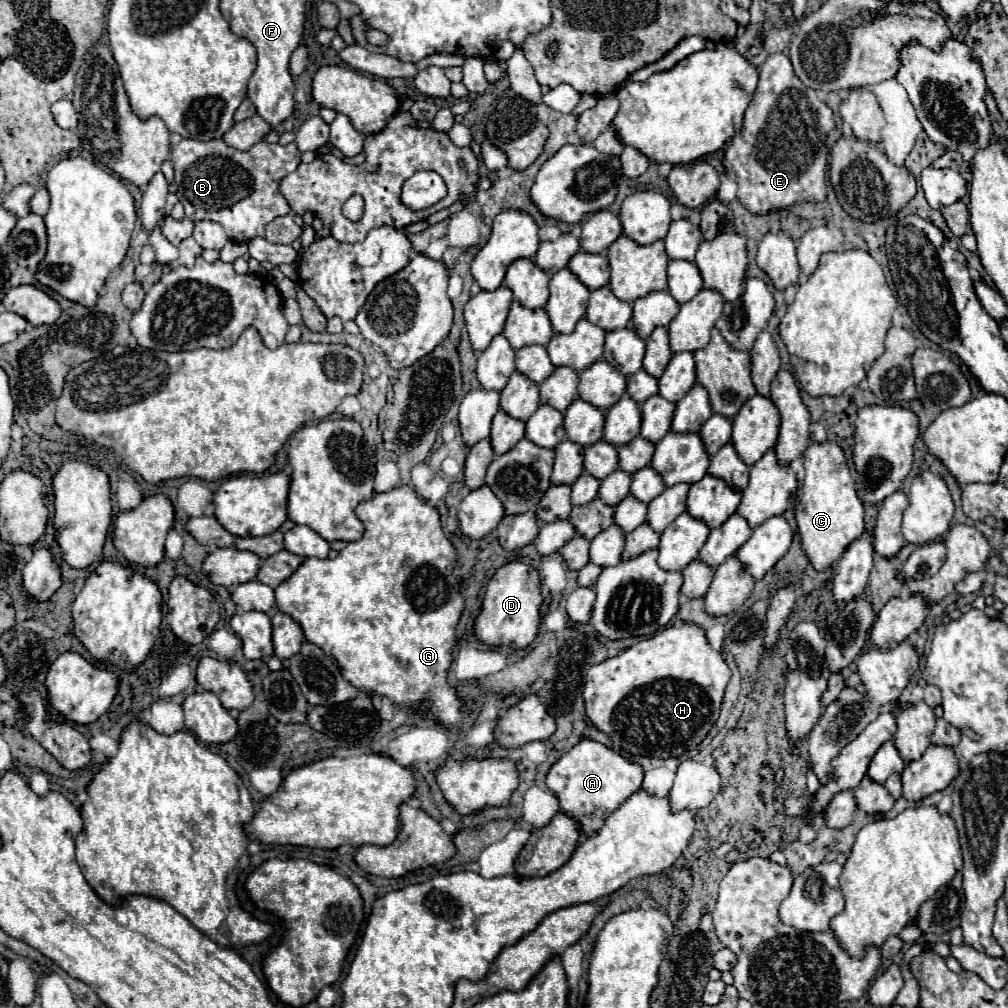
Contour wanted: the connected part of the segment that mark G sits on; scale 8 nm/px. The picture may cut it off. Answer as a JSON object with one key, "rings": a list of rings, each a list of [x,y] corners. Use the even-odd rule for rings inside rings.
{"rings":[[[397,486],[361,502],[355,514],[365,526],[363,536],[349,542],[335,558],[305,558],[299,570],[275,588],[275,606],[301,626],[307,642],[337,660],[343,678],[355,688],[387,696],[399,706],[429,702],[429,714],[455,730],[463,718],[463,704],[447,684],[447,670],[463,596],[459,594],[459,580],[453,576],[455,548],[441,530],[439,512],[417,498],[413,488]]]}

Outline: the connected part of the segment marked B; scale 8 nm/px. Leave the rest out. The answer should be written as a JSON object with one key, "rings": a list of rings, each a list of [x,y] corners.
{"rings":[[[181,138],[171,148],[171,160],[177,198],[185,206],[185,216],[193,222],[219,222],[231,240],[249,242],[257,236],[265,236],[265,226],[271,220],[289,214],[289,204],[277,184],[301,164],[301,152],[295,142],[281,146],[261,140],[251,150],[241,152],[227,146],[223,140],[203,142]]]}

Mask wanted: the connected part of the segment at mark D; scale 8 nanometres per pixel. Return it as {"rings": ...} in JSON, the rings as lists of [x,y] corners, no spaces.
{"rings":[[[509,562],[501,566],[489,580],[481,612],[475,618],[477,640],[487,646],[509,646],[513,650],[527,648],[539,632],[541,602],[541,582],[535,568],[523,562]]]}

